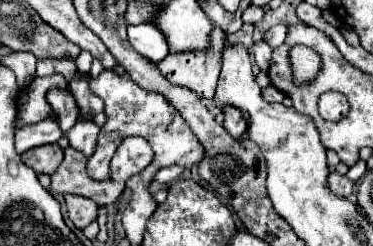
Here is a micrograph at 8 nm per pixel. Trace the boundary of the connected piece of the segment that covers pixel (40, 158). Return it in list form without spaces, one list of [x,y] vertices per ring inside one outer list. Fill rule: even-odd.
[[[58,144],[38,146],[22,154],[22,162],[30,166],[36,174],[54,174],[62,164],[62,158],[64,158],[64,152]]]

